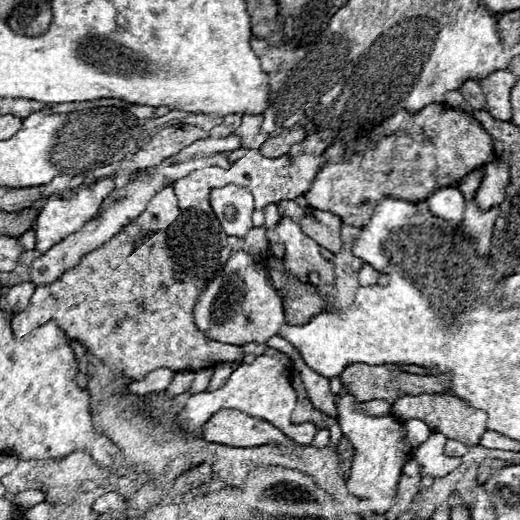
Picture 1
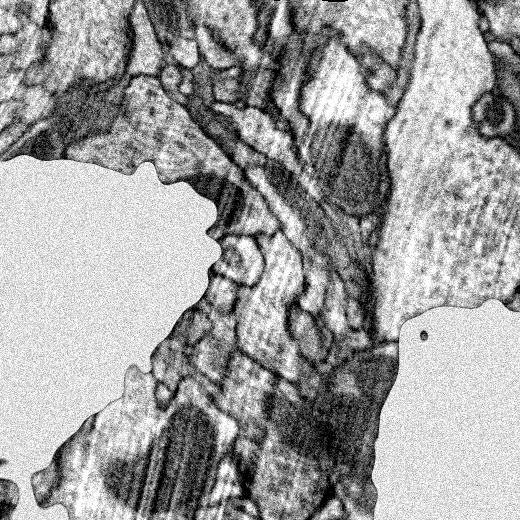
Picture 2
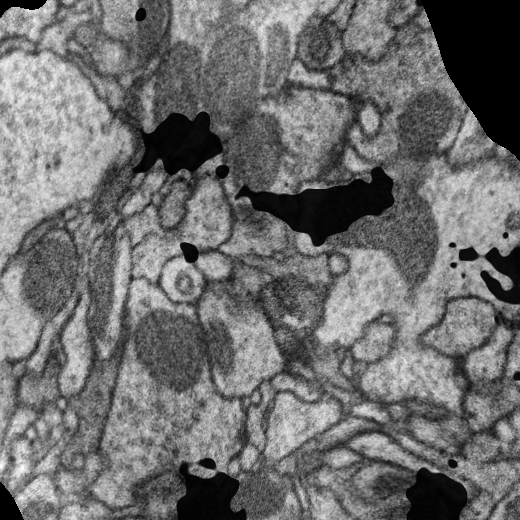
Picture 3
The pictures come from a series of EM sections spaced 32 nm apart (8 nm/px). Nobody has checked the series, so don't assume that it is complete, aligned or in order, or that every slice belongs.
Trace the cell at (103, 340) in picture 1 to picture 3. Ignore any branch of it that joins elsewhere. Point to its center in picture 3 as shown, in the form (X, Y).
(169, 406)

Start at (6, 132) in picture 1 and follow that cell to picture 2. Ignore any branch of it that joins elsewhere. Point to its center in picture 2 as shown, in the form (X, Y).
(378, 75)

